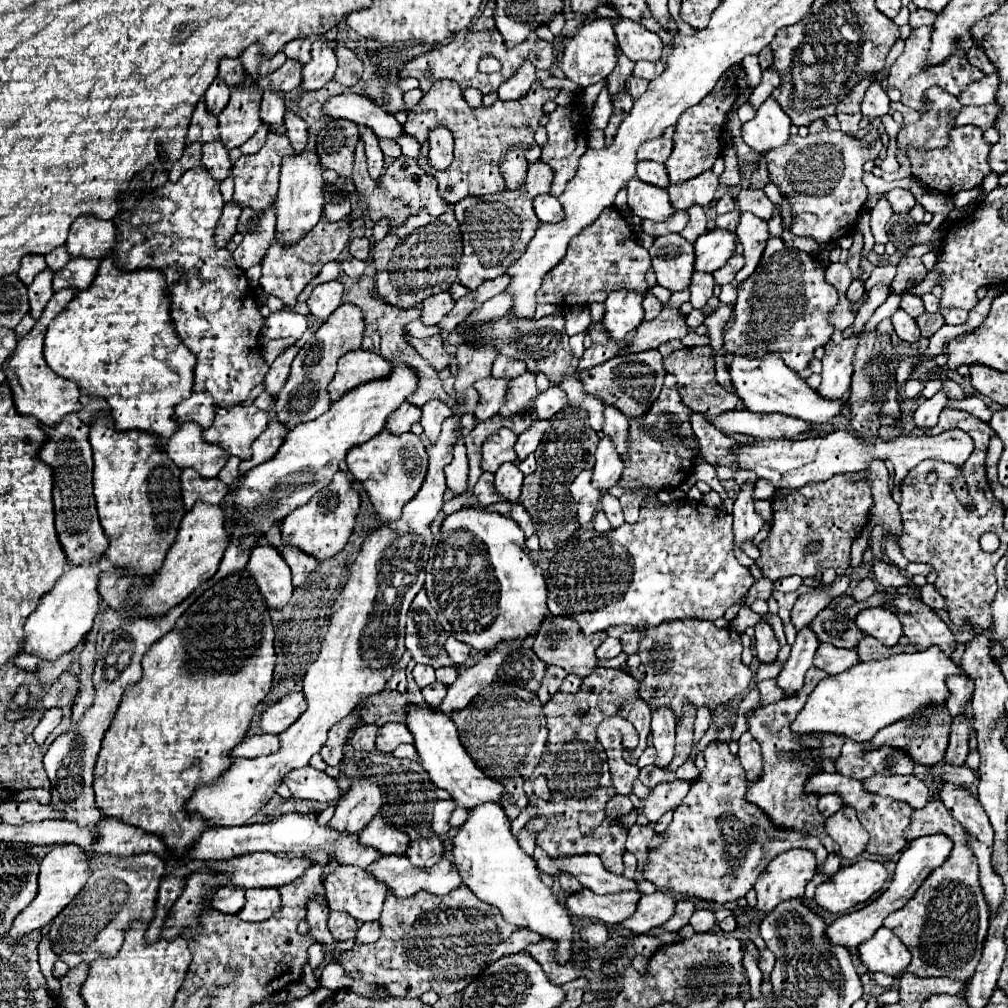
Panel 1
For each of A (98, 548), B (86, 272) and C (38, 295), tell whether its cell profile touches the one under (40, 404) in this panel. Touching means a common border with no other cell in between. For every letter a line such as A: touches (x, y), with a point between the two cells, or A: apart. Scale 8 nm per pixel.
A: touches (61, 419)
B: touches (66, 288)
C: touches (44, 306)

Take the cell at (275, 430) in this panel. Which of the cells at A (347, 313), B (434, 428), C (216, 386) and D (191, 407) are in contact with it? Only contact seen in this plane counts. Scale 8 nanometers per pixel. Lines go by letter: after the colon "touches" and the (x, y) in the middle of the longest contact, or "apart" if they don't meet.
A: touches (279, 418)
B: apart
C: apart
D: apart

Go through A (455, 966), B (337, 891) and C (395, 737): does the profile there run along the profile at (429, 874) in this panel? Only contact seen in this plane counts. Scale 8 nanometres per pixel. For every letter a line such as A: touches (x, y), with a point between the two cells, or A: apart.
A: touches (423, 890)
B: touches (375, 879)
C: apart

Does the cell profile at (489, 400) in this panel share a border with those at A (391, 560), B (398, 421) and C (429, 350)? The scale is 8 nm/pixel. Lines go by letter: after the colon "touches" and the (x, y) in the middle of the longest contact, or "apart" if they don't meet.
A: touches (477, 391)
B: apart
C: apart

